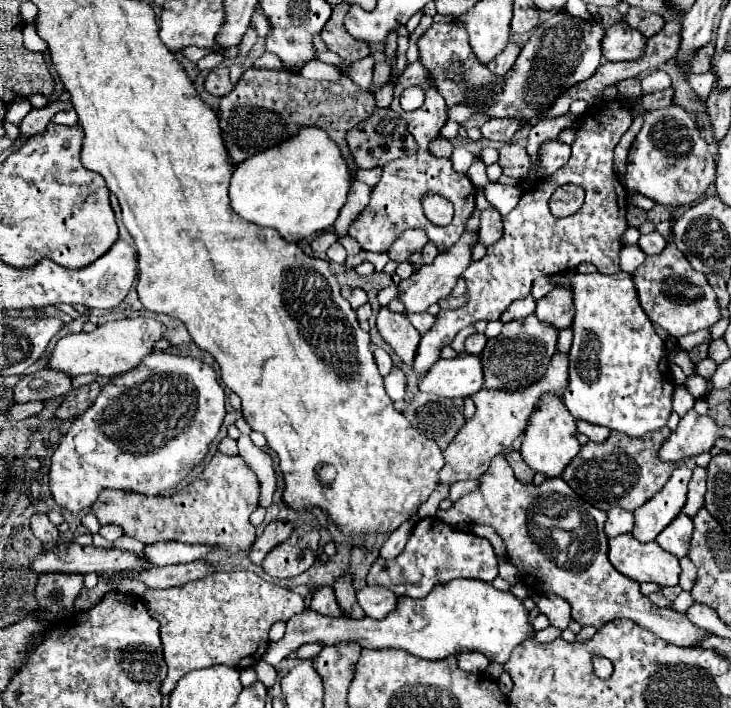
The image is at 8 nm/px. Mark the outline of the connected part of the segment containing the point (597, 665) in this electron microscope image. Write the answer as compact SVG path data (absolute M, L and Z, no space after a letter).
M594 657L592 659L594 663L594 673L600 677L600 679L608 679L612 675L612 663L604 657Z

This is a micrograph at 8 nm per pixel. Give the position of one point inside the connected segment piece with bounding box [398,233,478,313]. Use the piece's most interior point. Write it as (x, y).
(428, 284)

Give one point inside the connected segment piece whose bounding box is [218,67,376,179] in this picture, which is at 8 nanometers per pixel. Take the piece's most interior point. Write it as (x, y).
(265, 108)

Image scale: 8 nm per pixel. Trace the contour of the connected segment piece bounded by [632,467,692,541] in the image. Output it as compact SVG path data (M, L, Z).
M690 467L674 469L666 487L634 511L632 535L638 541L654 541L664 531L664 527L680 513L680 509L686 503L690 475Z

